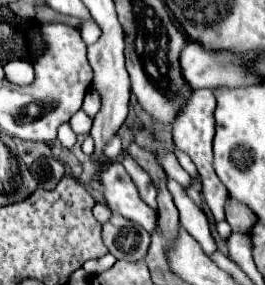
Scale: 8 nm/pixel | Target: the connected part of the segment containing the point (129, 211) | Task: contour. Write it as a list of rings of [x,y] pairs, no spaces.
[[[111,163],[101,173],[103,183],[103,195],[109,205],[109,209],[117,215],[123,215],[125,219],[131,219],[139,225],[143,225],[149,233],[157,225],[157,211],[151,211],[151,207],[143,205],[139,201],[135,183],[131,177],[127,177],[127,171],[121,163]]]

